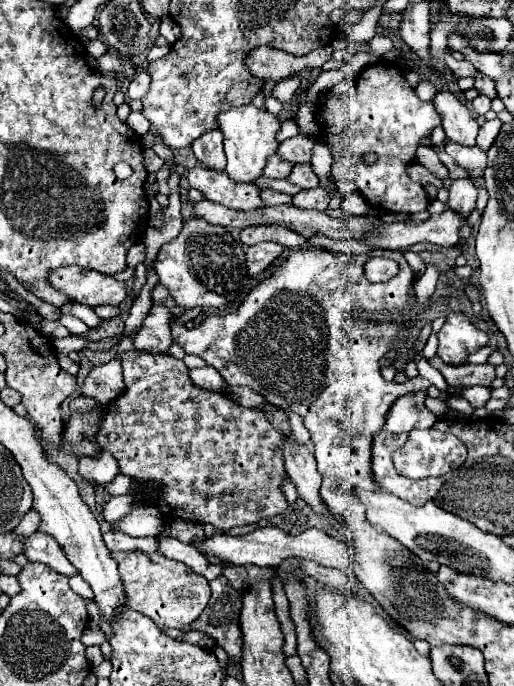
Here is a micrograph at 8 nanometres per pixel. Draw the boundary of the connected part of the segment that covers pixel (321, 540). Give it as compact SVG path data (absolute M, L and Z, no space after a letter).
M266 526L266 528L256 528L254 532L250 532L246 536L228 536L228 534L212 536L212 538L194 542L194 546L202 554L214 554L214 556L218 556L218 558L222 558L222 560L226 560L234 566L256 564L256 566L278 568L282 564L282 560L286 560L286 558L306 558L306 560L314 560L318 564L322 564L322 566L336 568L336 570L340 570L340 572L344 572L346 576L352 578L348 544L344 540L330 538L328 534L324 534L322 530L316 530L316 528L308 528L300 536L290 536L276 526Z

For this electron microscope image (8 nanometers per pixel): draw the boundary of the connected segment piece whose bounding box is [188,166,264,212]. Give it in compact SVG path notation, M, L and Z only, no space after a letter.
M196 166L190 168L188 182L190 188L200 190L206 196L206 200L222 204L226 208L244 212L264 208L264 202L260 200L260 188L256 184L238 184L230 180L226 172Z

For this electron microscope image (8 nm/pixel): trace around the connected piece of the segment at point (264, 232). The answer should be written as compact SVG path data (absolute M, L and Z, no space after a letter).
M272 224L272 226L250 226L240 230L240 242L246 246L258 244L258 242L278 242L290 250L296 250L306 242L306 238L292 232L286 226Z

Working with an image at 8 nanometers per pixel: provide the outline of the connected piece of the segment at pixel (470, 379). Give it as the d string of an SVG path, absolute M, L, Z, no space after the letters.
M438 356L428 360L436 370L442 372L446 378L448 386L490 386L492 380L496 378L494 366L492 364L460 364L460 366L450 366L444 364Z

